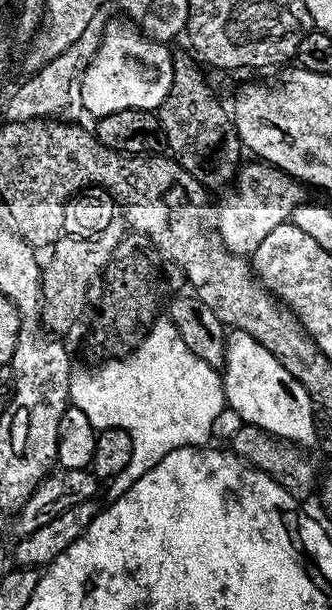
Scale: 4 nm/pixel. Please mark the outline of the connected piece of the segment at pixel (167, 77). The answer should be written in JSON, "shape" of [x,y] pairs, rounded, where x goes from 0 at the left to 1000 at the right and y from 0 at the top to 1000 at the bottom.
{"shape":[[[322,51],[301,80],[274,97],[274,107],[253,116],[244,154],[259,184],[286,195],[340,189],[340,182],[377,182],[380,179],[476,180],[491,164],[509,156],[509,143],[521,143],[518,82],[500,72],[455,67],[416,52],[398,52],[340,54],[340,51]]]}

